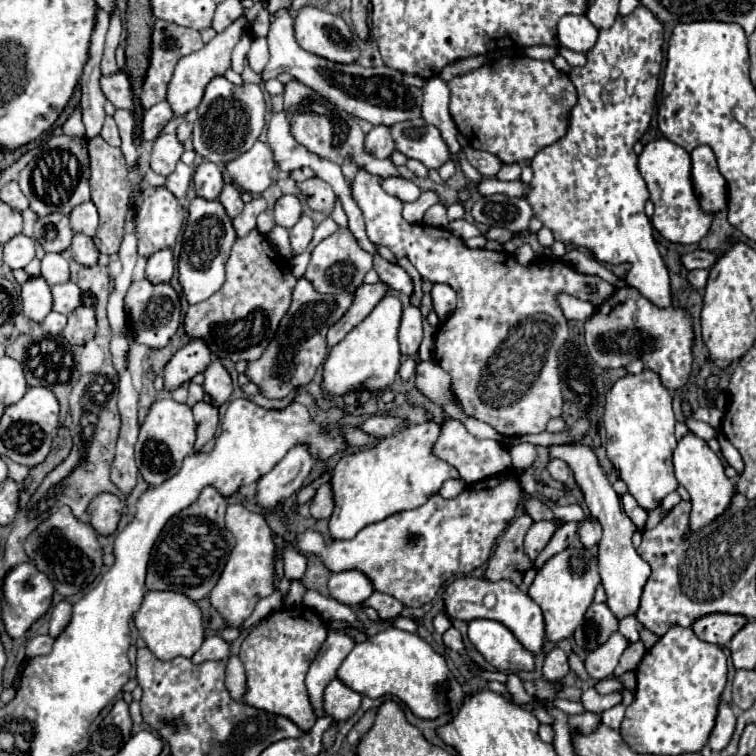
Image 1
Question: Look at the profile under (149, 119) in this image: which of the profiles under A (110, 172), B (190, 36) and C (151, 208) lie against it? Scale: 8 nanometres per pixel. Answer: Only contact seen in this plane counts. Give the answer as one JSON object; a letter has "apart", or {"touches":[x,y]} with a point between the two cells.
{"A":"apart","B":{"touches":[154,104]},"C":"apart"}

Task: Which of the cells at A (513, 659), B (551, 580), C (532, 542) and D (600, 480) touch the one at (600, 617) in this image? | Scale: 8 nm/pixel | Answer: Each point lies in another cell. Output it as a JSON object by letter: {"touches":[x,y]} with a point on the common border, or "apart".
{"A":"apart","B":{"touches":[582,620]},"C":"apart","D":{"touches":[611,610]}}

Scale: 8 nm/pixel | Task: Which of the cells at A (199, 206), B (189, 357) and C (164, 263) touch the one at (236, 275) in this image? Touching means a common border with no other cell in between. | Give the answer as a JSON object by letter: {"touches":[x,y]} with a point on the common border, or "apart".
{"A":{"touches":[225,276]},"B":{"touches":[206,343]},"C":"apart"}

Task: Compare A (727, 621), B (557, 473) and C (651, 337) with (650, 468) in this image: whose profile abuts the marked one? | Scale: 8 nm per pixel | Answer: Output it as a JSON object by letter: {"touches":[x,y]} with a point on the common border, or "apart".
{"A":"apart","B":"apart","C":{"touches":[660,378]}}

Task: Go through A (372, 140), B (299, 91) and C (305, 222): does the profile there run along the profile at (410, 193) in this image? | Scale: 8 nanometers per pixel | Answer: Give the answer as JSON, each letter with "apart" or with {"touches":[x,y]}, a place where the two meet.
{"A":"apart","B":{"touches":[391,176]},"C":"apart"}

